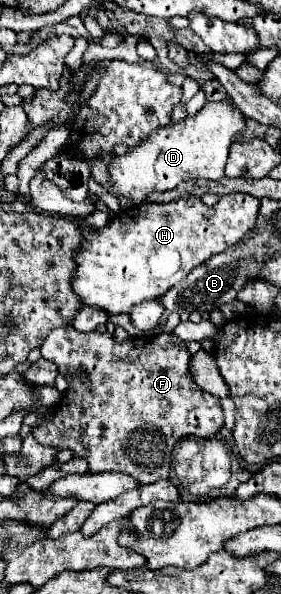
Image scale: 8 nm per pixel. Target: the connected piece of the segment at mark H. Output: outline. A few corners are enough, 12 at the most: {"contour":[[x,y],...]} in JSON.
{"contour":[[260,200],[138,204],[80,228],[72,290],[126,314],[240,242]]}

